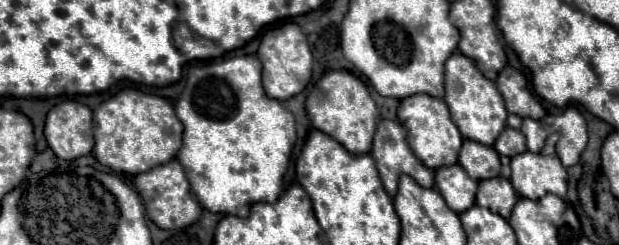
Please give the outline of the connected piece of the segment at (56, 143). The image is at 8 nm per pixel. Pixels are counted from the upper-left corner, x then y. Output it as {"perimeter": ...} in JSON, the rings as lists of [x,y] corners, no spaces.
{"perimeter":[[[62,101],[50,109],[44,135],[58,159],[78,159],[92,153],[92,117],[92,111],[78,101]]]}

